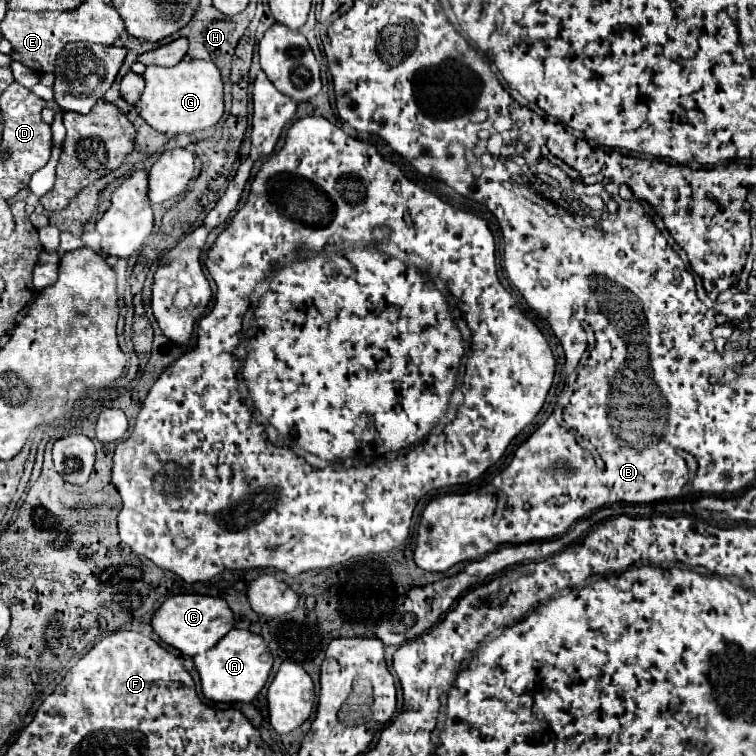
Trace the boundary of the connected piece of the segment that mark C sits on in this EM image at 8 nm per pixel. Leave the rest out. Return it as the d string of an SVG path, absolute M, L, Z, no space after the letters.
M178 594L168 598L152 618L152 630L168 646L174 646L186 656L196 656L198 652L210 650L226 632L234 628L234 616L226 600L200 594Z

